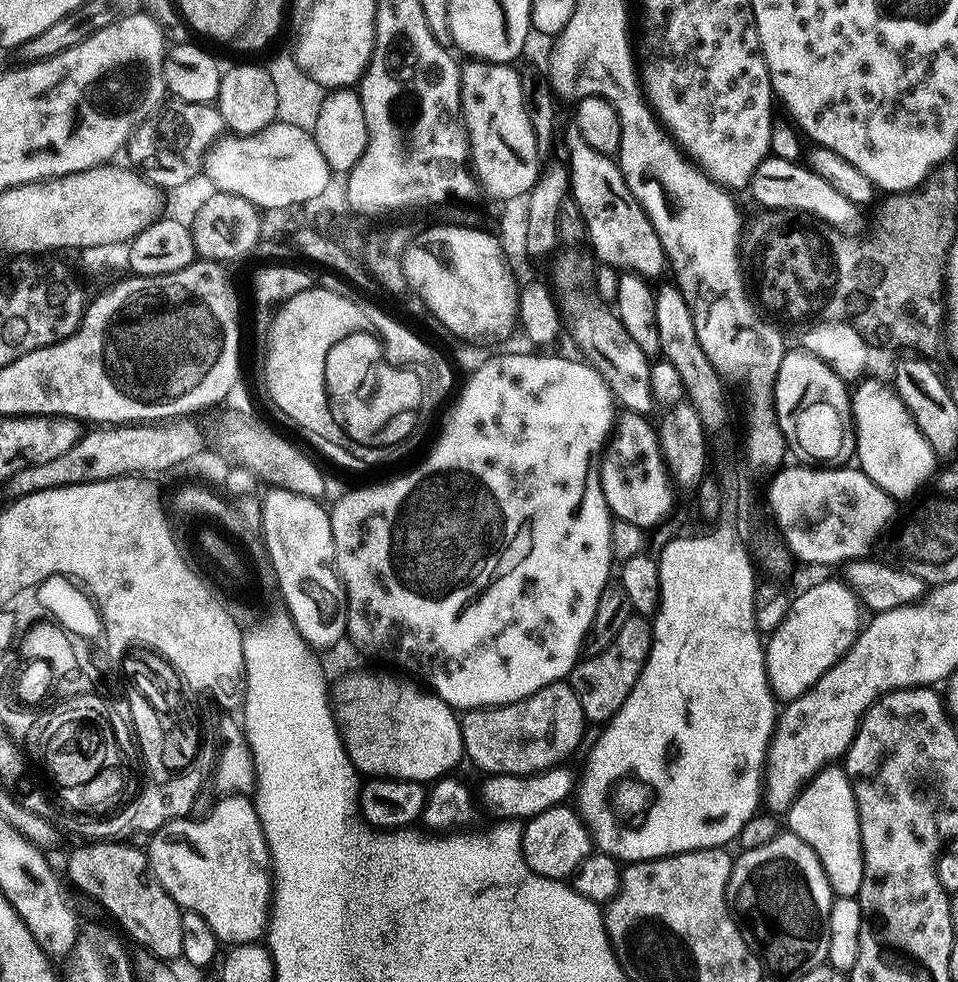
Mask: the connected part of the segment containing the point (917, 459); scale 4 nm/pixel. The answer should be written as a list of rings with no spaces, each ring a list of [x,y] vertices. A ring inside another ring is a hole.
[[[880,380],[862,381],[852,396],[852,416],[856,419],[856,456],[860,459],[859,471],[866,473],[889,496],[902,502],[927,482],[928,475],[932,476],[937,471],[938,458],[930,442],[926,442],[922,430],[918,430],[914,418],[891,383],[883,384]]]

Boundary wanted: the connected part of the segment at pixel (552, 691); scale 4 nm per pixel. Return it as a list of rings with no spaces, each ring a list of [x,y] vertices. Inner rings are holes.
[[[561,682],[546,686],[513,704],[465,711],[460,720],[460,733],[467,759],[472,759],[482,771],[505,776],[530,776],[533,772],[544,772],[565,763],[584,736],[584,724],[586,717],[582,710],[581,693],[576,693],[568,682]]]

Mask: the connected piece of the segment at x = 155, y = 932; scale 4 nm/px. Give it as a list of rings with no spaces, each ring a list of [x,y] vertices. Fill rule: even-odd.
[[[88,842],[85,848],[73,847],[68,860],[68,876],[90,899],[97,900],[106,911],[112,912],[113,918],[120,923],[121,933],[124,931],[130,939],[149,948],[160,962],[175,961],[182,950],[182,909],[178,904],[175,908],[164,908],[164,904],[160,904],[160,900],[170,899],[170,894],[164,896],[167,890],[160,892],[161,885],[156,888],[158,881],[148,884],[148,880],[144,880],[148,858],[140,860],[141,849],[126,843]],[[148,924],[152,924],[152,932],[148,932]]]

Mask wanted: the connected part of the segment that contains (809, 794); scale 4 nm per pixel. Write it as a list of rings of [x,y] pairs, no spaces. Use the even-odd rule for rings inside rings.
[[[824,766],[801,788],[798,797],[789,806],[786,821],[790,827],[791,835],[797,836],[806,846],[814,850],[814,854],[822,854],[820,860],[826,862],[822,868],[830,870],[826,874],[832,874],[828,879],[833,893],[840,898],[856,898],[860,895],[862,878],[864,877],[864,846],[860,837],[860,806],[856,802],[857,792],[852,787],[852,781],[848,779],[847,771],[843,767]]]

